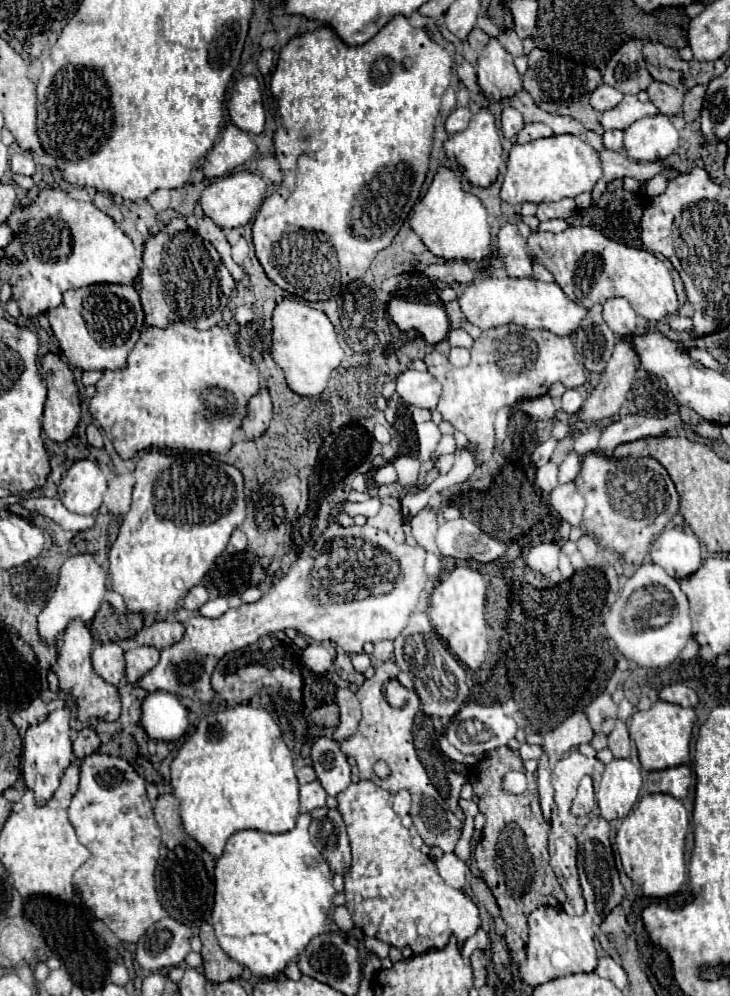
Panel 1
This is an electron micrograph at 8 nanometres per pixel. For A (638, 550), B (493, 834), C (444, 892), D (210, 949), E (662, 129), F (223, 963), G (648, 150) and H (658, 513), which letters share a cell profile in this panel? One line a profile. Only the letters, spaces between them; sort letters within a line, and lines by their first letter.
A H
B
C
D F
E G

